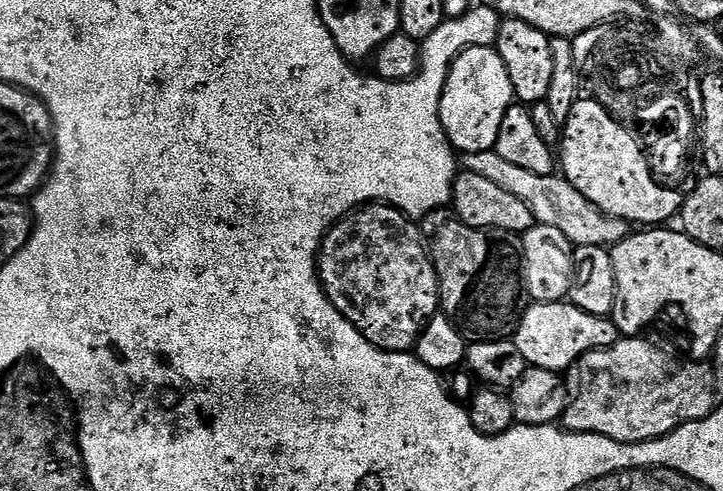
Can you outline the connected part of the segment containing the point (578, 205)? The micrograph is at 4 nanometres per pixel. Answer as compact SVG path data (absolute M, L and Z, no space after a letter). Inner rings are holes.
M494 150L465 155L462 164L467 171L482 174L482 178L490 178L490 182L510 190L514 198L522 198L522 202L530 206L535 223L554 226L554 230L562 230L562 234L566 234L566 238L573 246L598 246L599 248L614 246L630 234L627 220L608 216L602 210L598 210L598 206L591 204L570 181L564 179L563 175L533 174L522 166L514 166L506 162L506 158L502 158L502 154Z

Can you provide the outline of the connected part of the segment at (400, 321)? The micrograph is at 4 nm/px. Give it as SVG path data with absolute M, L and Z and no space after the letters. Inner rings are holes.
M373 202L359 210L349 212L343 220L338 221L328 233L324 235L324 242L320 246L318 257L318 271L320 283L324 286L324 293L328 296L328 301L336 307L344 317L364 335L366 339L376 348L383 348L386 352L406 352L411 353L416 344L420 341L424 329L428 327L430 321L441 311L440 303L440 278L436 275L436 268L432 265L429 245L426 243L426 236L420 233L420 228L415 219L409 218L404 213L399 212L387 202Z

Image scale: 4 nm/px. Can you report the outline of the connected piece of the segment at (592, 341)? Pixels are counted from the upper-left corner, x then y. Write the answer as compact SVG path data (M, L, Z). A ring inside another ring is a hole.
M532 302L528 305L514 339L518 350L522 350L522 356L531 367L564 374L571 364L572 367L579 365L587 352L610 348L621 339L621 335L609 317L586 314L586 310L570 302L558 304Z

